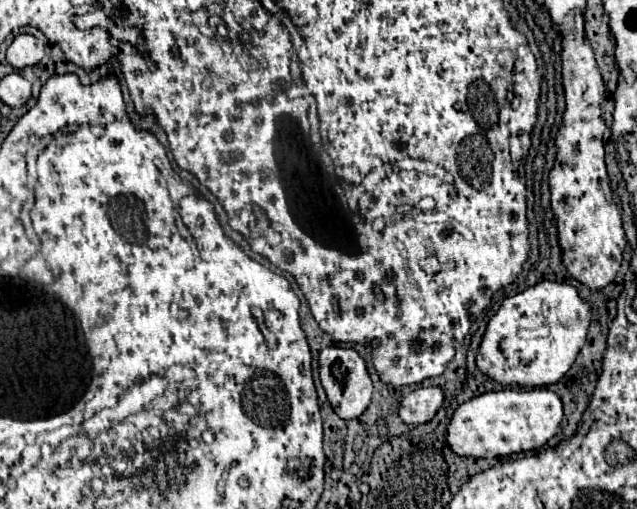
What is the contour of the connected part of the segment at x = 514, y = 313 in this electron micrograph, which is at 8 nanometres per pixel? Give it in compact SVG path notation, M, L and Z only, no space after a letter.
M540 281L538 285L504 299L484 333L476 365L502 385L546 387L558 383L586 343L592 307L568 283Z

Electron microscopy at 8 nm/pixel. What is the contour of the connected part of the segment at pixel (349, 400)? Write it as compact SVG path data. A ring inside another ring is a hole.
M328 347L320 353L320 381L340 419L358 419L372 399L372 381L364 359L352 347Z

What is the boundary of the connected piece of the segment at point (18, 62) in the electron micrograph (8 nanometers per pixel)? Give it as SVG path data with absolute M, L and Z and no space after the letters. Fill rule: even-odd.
M18 35L12 45L8 47L8 63L14 69L24 69L38 65L44 57L44 45L34 35Z

